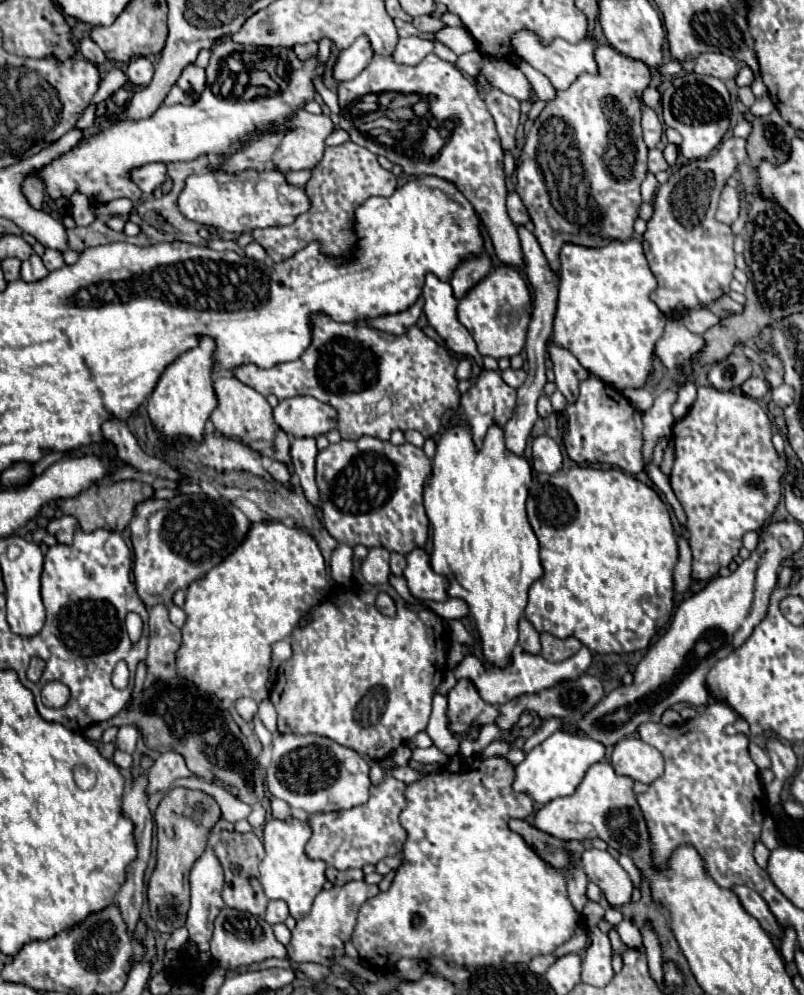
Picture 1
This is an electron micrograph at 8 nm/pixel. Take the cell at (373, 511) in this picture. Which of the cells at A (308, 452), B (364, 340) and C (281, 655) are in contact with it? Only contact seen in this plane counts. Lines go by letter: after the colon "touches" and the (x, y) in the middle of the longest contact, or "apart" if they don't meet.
A: touches (315, 478)
B: touches (366, 435)
C: apart

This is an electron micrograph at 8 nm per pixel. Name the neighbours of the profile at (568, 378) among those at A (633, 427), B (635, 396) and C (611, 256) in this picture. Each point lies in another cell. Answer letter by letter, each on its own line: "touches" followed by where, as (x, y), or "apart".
A: touches (578, 390)
B: apart
C: touches (573, 355)

